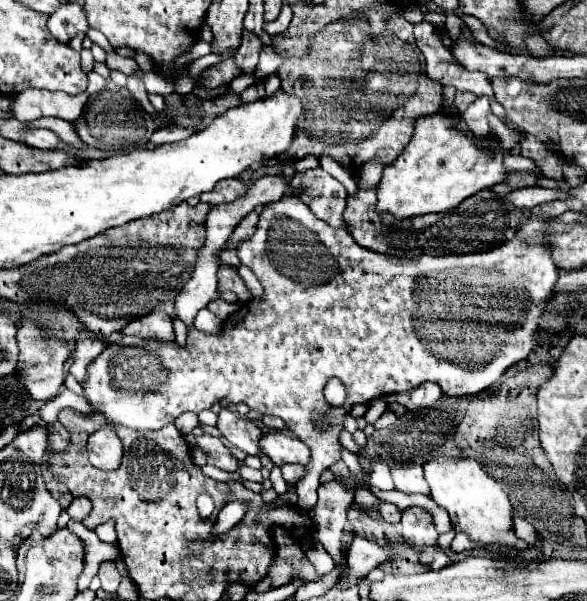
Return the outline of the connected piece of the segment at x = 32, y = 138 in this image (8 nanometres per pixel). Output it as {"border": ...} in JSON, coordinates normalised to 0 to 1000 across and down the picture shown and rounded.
{"border":[[[46,211],[39,218],[39,235],[49,245],[63,245],[63,248],[94,248],[94,241],[101,238],[101,228],[94,221],[87,221],[83,215],[60,215],[60,211]]]}

